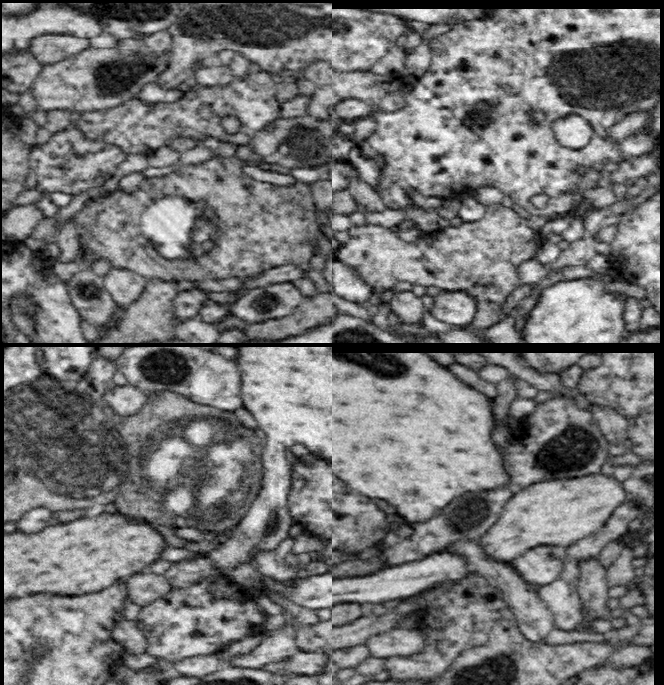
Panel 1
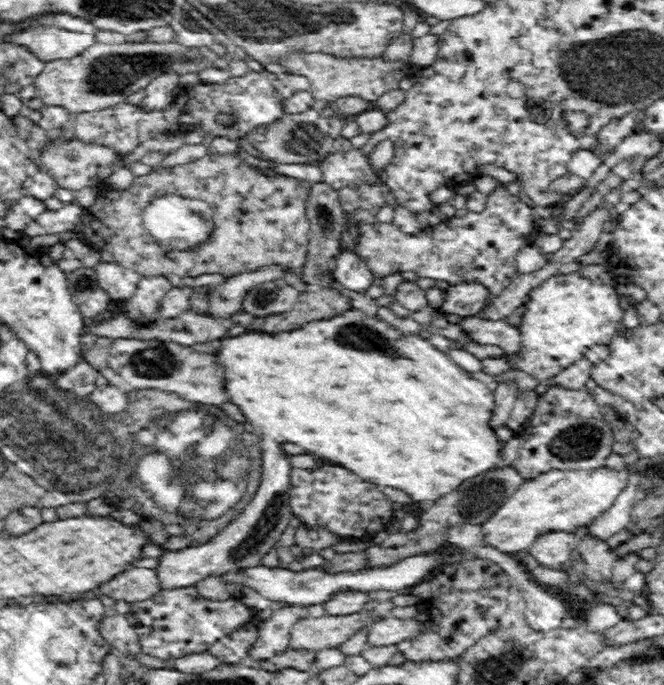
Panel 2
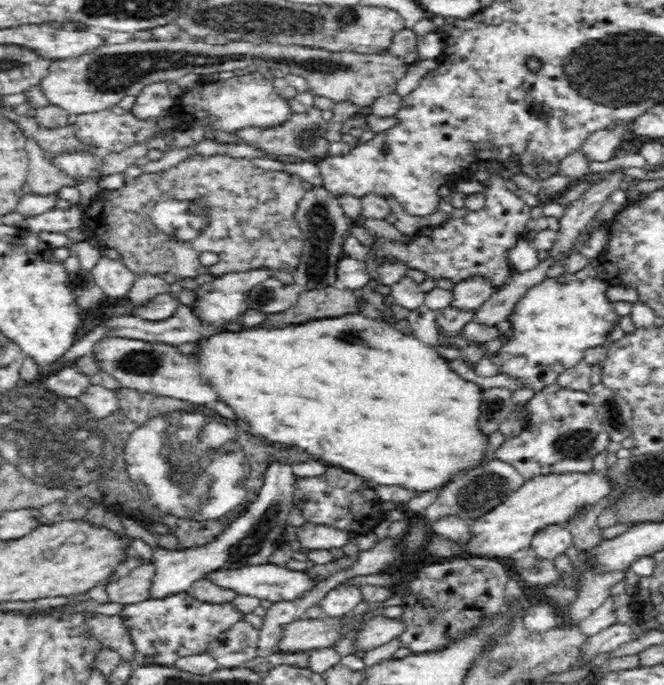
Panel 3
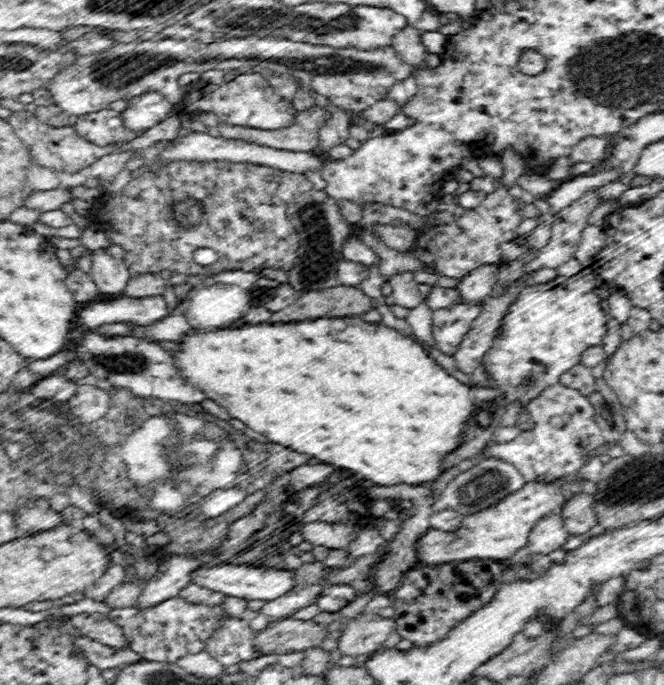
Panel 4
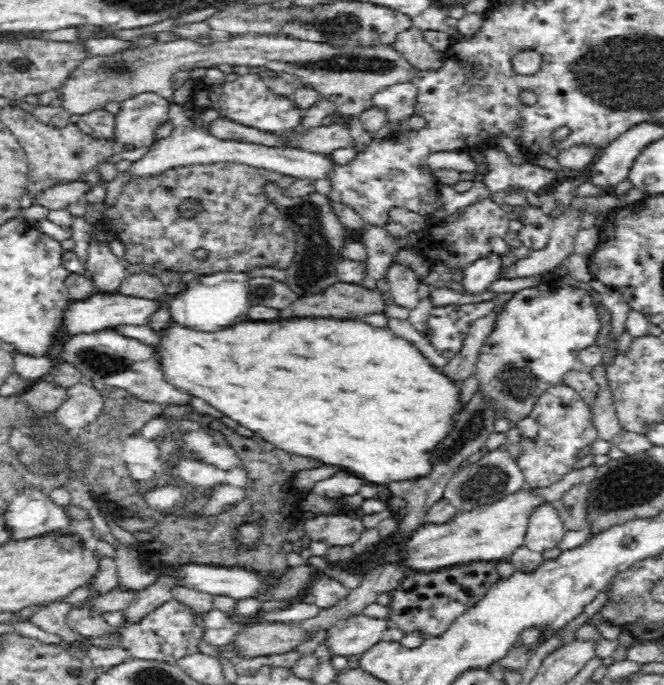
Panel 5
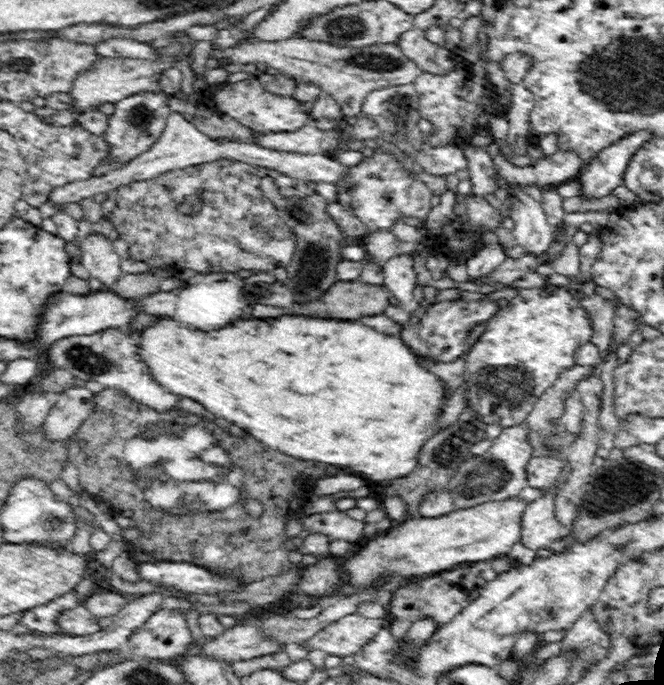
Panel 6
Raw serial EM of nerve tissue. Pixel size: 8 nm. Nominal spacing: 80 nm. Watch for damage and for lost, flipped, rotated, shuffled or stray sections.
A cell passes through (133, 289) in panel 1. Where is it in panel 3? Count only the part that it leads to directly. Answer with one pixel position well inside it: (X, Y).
(116, 278)

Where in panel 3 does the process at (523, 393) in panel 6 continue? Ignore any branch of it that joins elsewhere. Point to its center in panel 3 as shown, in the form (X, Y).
(554, 324)

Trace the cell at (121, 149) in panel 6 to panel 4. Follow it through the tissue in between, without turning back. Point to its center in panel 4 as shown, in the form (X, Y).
(143, 112)

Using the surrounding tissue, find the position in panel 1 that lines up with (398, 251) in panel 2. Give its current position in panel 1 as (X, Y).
(393, 259)

